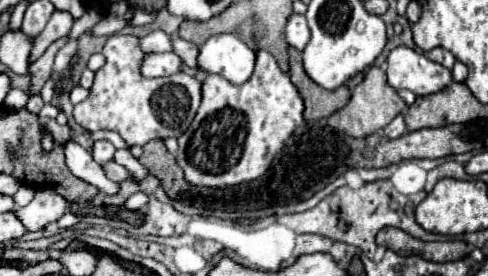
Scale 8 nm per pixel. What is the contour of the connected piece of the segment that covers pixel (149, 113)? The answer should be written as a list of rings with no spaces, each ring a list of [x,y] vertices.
[[[111,35],[103,47],[105,65],[95,73],[89,97],[75,105],[75,121],[87,129],[109,129],[123,137],[123,141],[133,145],[145,145],[153,139],[179,137],[191,125],[199,103],[201,103],[201,79],[175,73],[169,77],[147,79],[139,73],[139,61],[143,61],[143,51],[139,49],[139,39],[131,35]]]

